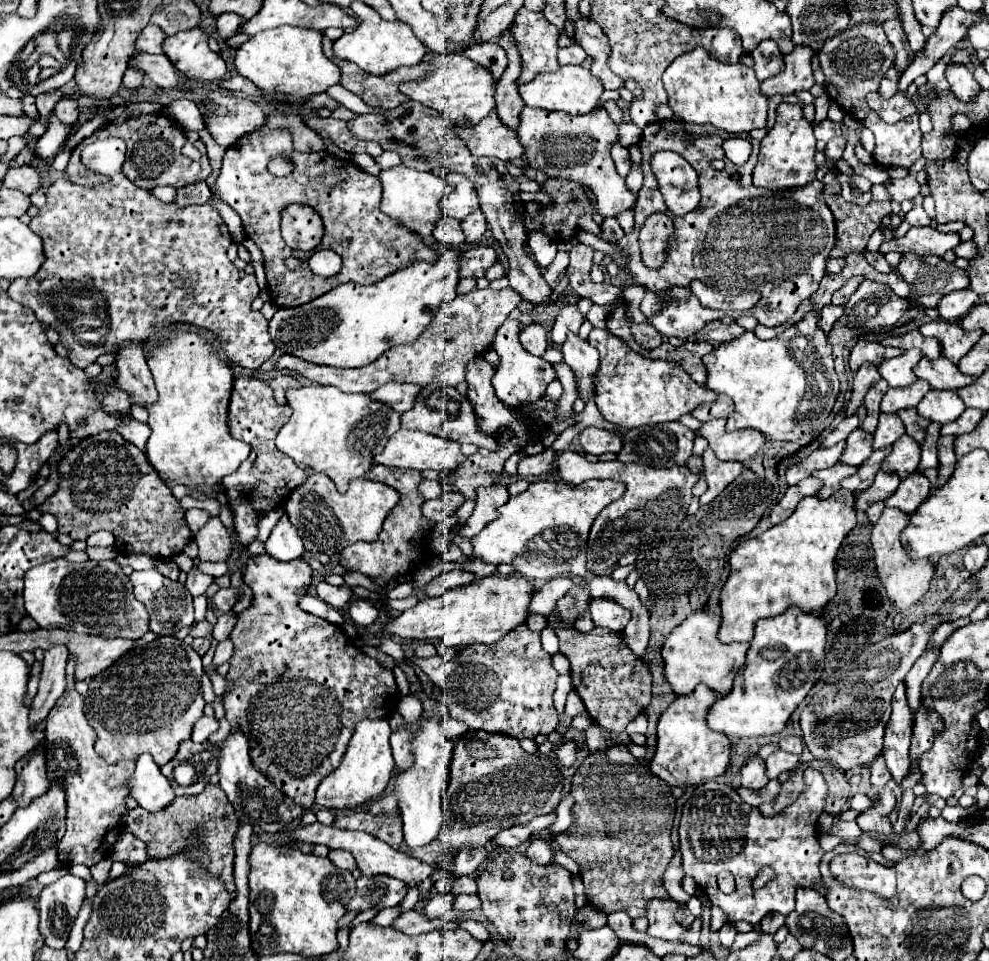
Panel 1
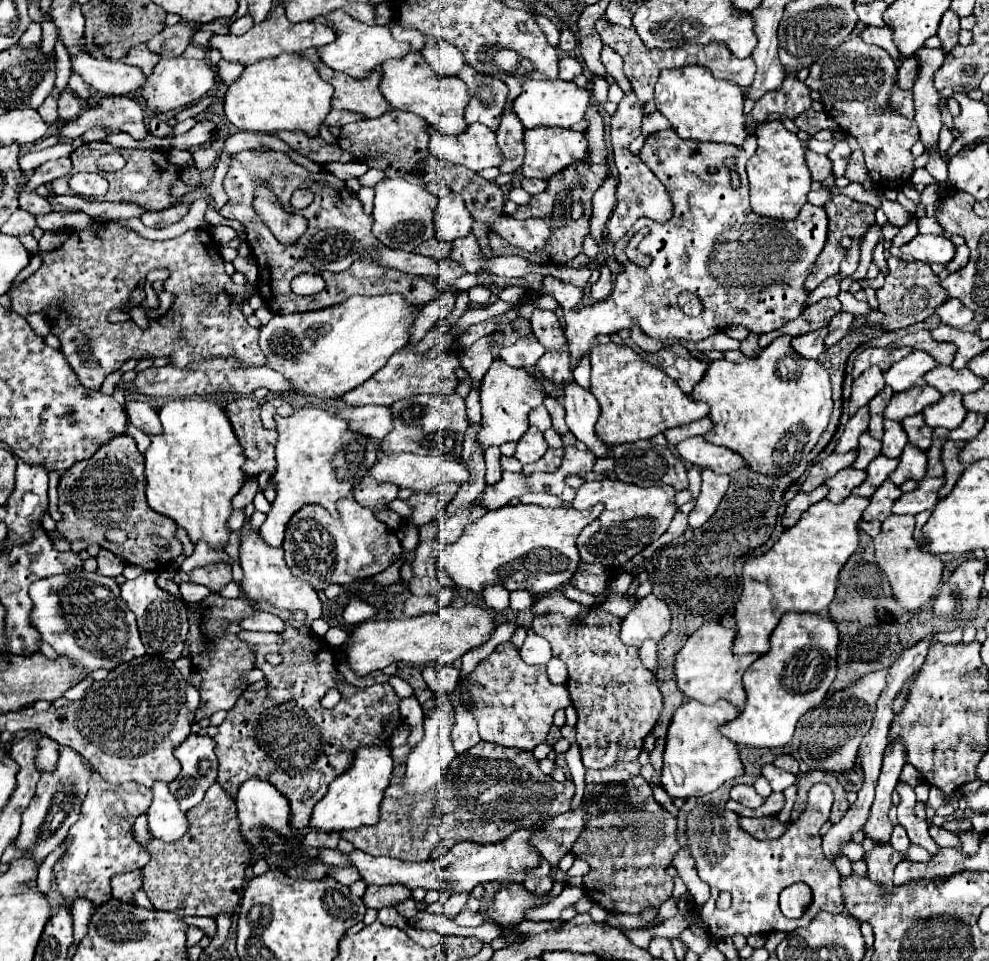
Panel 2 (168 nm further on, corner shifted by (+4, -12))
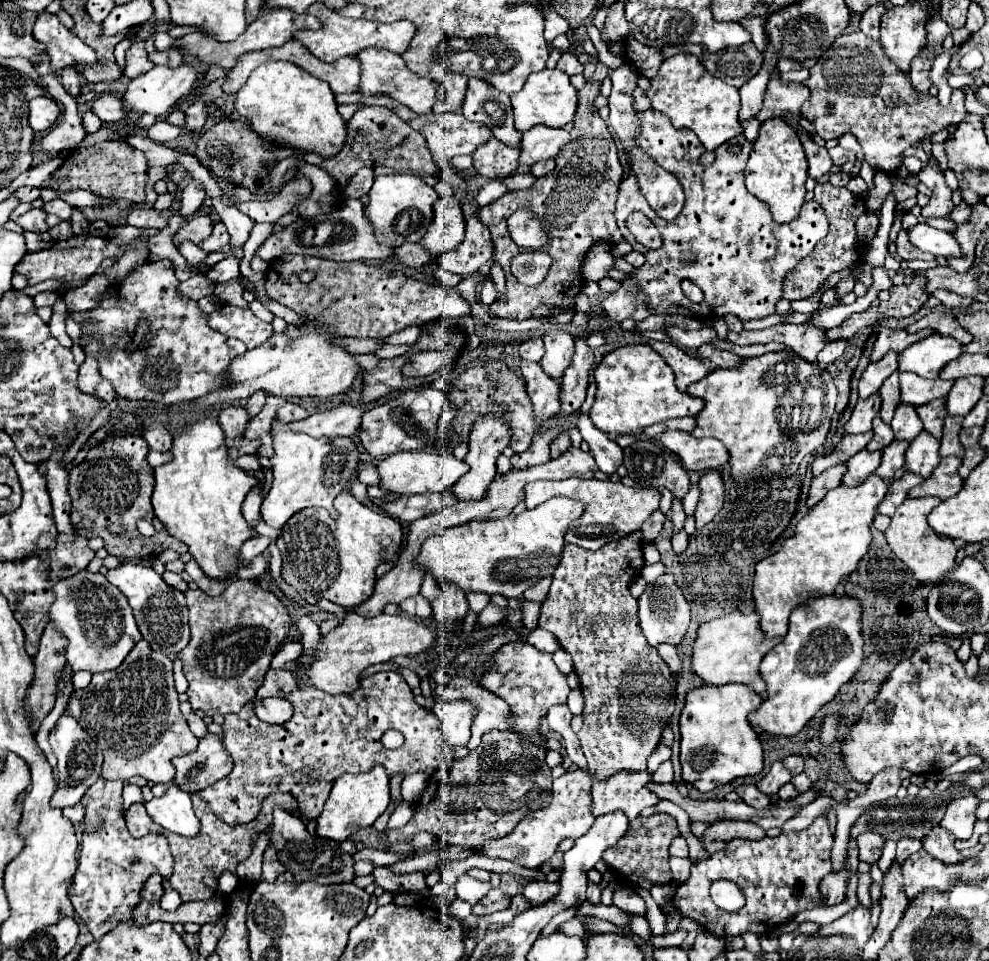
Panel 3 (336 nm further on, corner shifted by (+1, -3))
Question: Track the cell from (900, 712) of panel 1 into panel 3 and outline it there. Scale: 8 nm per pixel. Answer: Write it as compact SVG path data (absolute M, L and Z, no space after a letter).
M932 828L930 830L930 834L928 836L924 836L922 838L922 846L924 846L924 850L930 854L930 856L934 856L934 858L938 858L938 860L942 860L942 862L948 862L948 864L954 864L954 862L960 862L964 856L954 848L954 836L952 834L948 834L944 828Z

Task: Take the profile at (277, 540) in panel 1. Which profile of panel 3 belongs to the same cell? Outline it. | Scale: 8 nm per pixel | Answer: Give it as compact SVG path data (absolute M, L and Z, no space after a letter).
M274 420L272 422L272 438L274 438L274 456L272 474L274 482L268 496L262 502L262 518L272 528L282 528L292 514L300 512L308 506L322 506L336 516L332 508L332 500L354 480L354 474L360 464L360 448L354 438L312 438L302 432L294 432L290 422Z

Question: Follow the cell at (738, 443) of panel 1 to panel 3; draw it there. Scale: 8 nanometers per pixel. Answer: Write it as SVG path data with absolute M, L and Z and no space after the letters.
M668 430L658 438L668 450L682 458L684 468L706 472L728 464L728 452L716 438L694 438L682 430Z

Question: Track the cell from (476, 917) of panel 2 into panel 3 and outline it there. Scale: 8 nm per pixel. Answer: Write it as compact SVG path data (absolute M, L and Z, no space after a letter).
M492 890L486 898L480 900L480 904L473 907L473 913L492 914L492 912L498 912L498 910L508 908L508 906L510 906L510 896L502 894L500 890Z

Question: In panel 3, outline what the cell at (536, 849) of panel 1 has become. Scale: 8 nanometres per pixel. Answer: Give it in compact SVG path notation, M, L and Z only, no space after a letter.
M532 880L526 884L524 888L524 896L532 902L532 904L540 904L544 900L550 900L554 894L558 892L558 884L556 882L548 882L548 880Z

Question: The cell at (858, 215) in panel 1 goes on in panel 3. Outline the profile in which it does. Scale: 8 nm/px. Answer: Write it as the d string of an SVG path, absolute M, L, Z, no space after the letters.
M818 184L814 188L814 200L820 202L826 210L826 216L830 220L830 230L828 236L824 240L820 240L820 244L816 244L816 248L812 250L810 256L806 256L784 280L784 298L788 300L802 300L808 298L810 294L814 294L818 290L818 286L832 274L838 272L846 266L854 266L856 260L860 260L860 250L856 248L856 232L854 232L854 220L858 216L862 216L866 212L864 200L860 196L856 196L854 192L846 190L846 188L836 188L832 184Z

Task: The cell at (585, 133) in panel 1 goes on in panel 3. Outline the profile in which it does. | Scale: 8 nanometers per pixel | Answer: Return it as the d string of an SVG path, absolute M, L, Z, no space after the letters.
M536 126L522 134L522 152L520 162L532 166L536 162L544 162L556 158L562 146L570 142L570 134L564 128L548 128Z

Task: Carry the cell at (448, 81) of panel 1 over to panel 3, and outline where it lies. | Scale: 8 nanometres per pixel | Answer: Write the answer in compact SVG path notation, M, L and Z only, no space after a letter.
M366 48L356 58L362 64L362 84L360 84L362 94L388 94L388 96L396 98L400 104L408 106L416 114L430 114L434 110L434 106L438 104L440 92L438 92L434 80L412 72L400 54L380 50L380 48Z

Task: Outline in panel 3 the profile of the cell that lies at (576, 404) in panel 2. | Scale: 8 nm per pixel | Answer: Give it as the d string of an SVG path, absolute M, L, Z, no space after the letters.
M580 412L576 418L576 426L578 426L584 442L590 446L590 452L596 460L596 466L604 474L616 472L616 468L622 464L622 448L614 440L610 440L608 434L604 434L602 430L598 430L592 424L590 414Z

